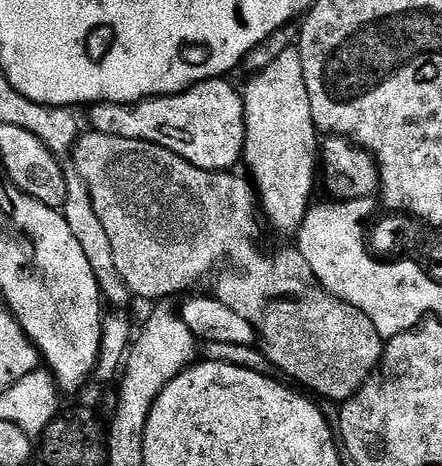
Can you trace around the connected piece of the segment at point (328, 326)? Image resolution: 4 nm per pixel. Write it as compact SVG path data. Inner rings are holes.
M93 131L79 136L73 155L78 173L91 192L95 213L111 239L119 275L135 298L158 301L161 297L185 294L190 291L185 289L192 288L201 277L213 271L217 261L230 257L230 265L234 268L230 273L230 285L220 286L216 296L252 323L255 334L266 344L262 344L265 355L275 370L287 373L291 382L299 381L294 383L304 385L302 387L311 394L319 393L314 395L341 403L347 401L378 368L382 362L384 338L364 311L329 293L312 275L312 267L308 267L298 248L282 249L275 257L258 250L260 202L253 184L245 176L237 177L234 171L213 173L201 169L156 143Z

